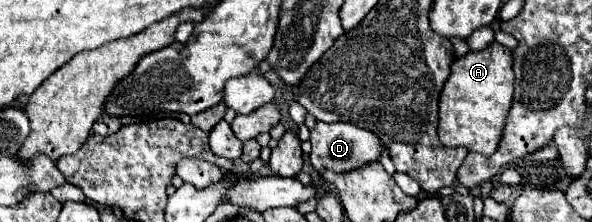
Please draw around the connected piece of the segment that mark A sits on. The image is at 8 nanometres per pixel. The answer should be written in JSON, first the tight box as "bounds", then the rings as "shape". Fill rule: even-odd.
{"bounds":[439,42,515,156],"shape":[[[491,42],[485,50],[467,52],[451,64],[451,76],[447,78],[439,96],[439,140],[447,148],[463,146],[469,152],[491,156],[497,150],[505,118],[513,100],[515,76],[511,70],[511,50],[499,42]]]}

